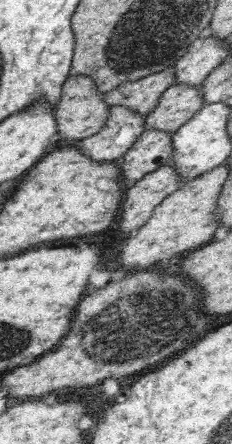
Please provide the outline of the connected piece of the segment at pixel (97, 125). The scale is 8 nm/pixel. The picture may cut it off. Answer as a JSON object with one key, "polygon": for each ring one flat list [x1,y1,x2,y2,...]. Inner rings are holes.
{"polygon":[[76,72,69,76,63,96,59,101,57,121,59,121,60,141,77,143,93,133,99,132,111,116,112,105,107,101,107,92,99,87,99,81,91,73]]}

